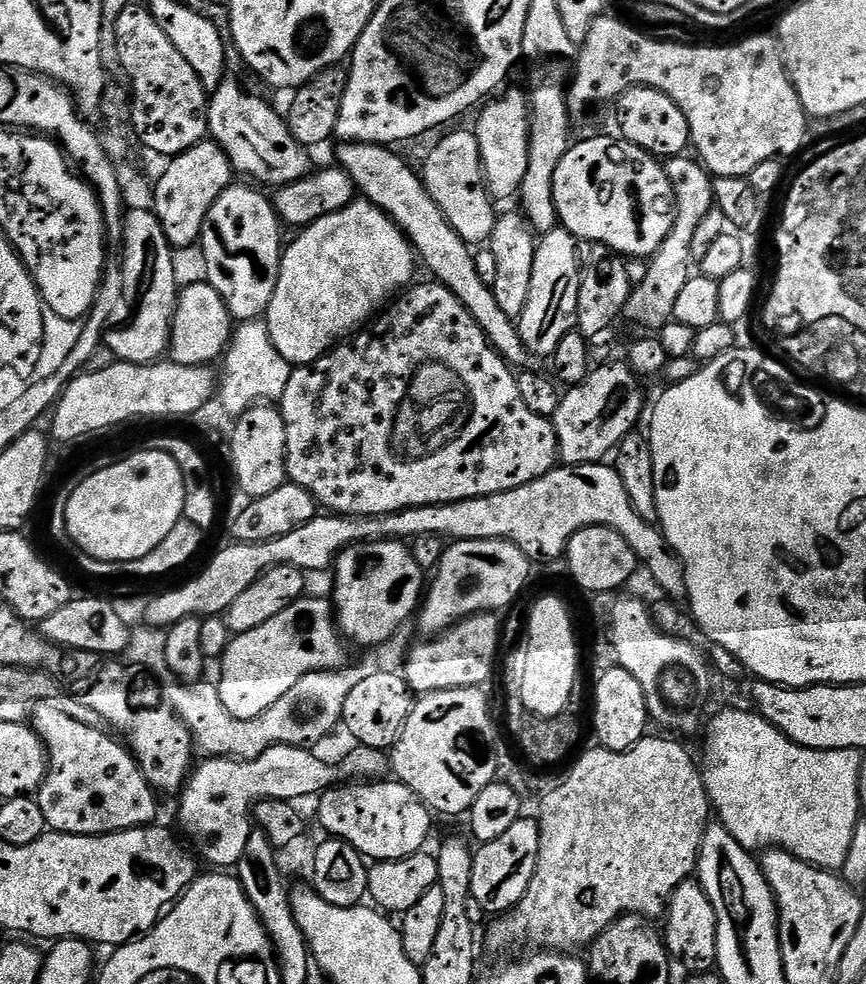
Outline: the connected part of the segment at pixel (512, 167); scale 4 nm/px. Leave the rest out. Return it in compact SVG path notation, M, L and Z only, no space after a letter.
M523 87L512 88L505 96L499 96L489 99L479 109L480 117L474 125L484 167L484 183L488 186L489 194L497 201L508 200L511 196L513 199L520 191L522 178L526 178L529 117L528 98Z

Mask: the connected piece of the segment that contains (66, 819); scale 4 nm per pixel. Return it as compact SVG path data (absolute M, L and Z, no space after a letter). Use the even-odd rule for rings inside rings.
M53 699L37 700L30 709L30 727L48 752L48 773L34 796L38 806L42 806L48 828L71 836L105 836L111 832L151 825L155 821L152 819L156 816L158 796L142 774L135 756L119 739L113 738L107 731L99 732L95 723L83 724L81 720L70 718L62 706L55 704Z

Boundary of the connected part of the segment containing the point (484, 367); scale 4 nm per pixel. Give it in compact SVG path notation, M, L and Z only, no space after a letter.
M418 284L409 287L399 298L393 299L363 331L347 342L337 344L314 362L293 367L285 393L278 399L278 407L286 426L284 466L287 479L302 486L302 490L312 495L325 513L377 517L418 506L453 504L459 500L493 496L506 490L514 490L518 486L526 486L526 482L534 482L557 467L560 447L552 421L547 416L534 414L534 410L530 410L530 406L522 402L522 394L516 381L517 373L494 351L478 322L474 322L466 306L462 306L462 302L454 298L445 284Z

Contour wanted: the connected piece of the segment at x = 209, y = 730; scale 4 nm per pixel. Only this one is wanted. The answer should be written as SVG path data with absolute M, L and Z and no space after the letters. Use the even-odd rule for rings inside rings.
M413 619L407 620L401 624L401 626L398 626L398 630L395 631L392 638L377 645L373 649L375 656L368 656L358 664L354 662L334 671L320 671L304 674L302 678L282 696L282 698L278 698L278 701L274 702L274 705L270 706L269 710L263 711L257 718L234 718L234 716L226 710L226 706L222 705L219 687L215 683L210 684L206 682L207 680L199 680L192 683L170 680L170 683L165 683L163 685L162 691L166 702L174 709L176 716L187 726L188 731L193 737L195 747L199 751L201 749L204 752L202 754L207 757L254 760L264 754L266 750L280 744L314 748L317 747L316 744L322 741L336 726L338 728L339 724L343 721L346 698L350 696L350 691L354 690L355 686L358 686L364 679L370 678L371 675L378 674L379 672L401 673L403 671L404 663L407 660L408 650L416 638L414 634L416 635L415 621ZM308 704L316 704L316 716L304 721L298 718L297 712L301 706L306 706Z

